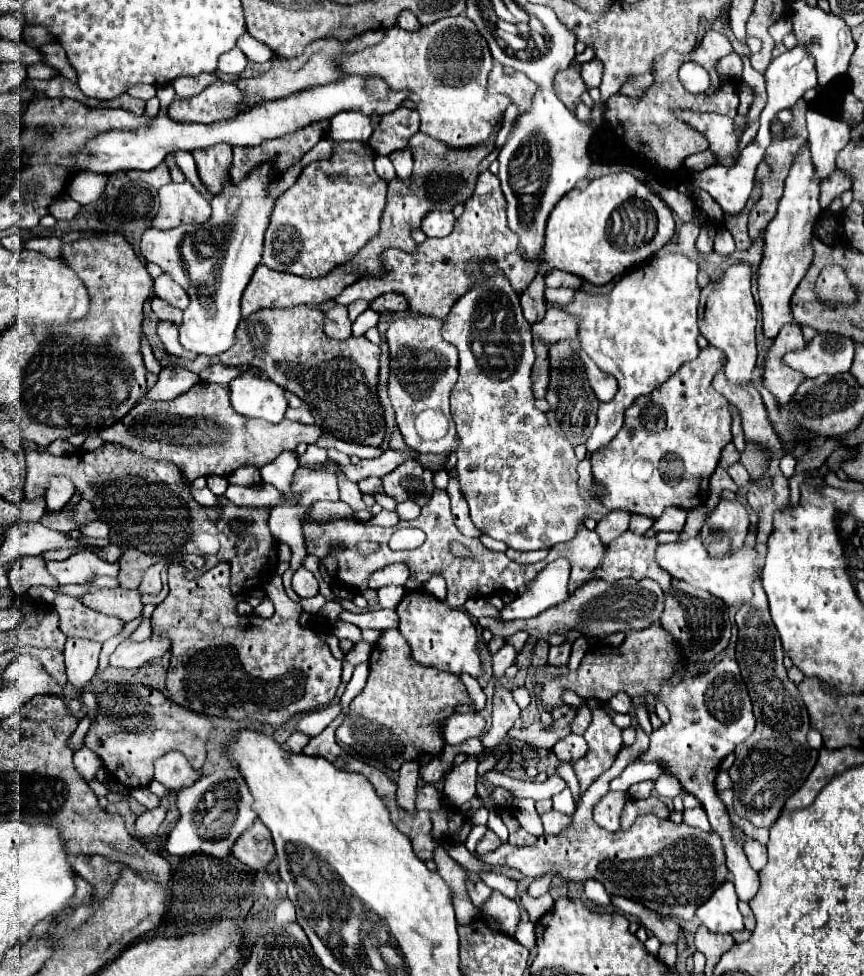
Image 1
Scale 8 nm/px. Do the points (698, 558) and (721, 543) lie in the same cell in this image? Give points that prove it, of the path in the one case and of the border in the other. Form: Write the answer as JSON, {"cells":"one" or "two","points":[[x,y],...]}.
{"cells":"two","points":[[700,535],[708,553],[715,556],[716,559],[721,559],[722,555],[734,554],[734,551],[740,550],[744,545]]}

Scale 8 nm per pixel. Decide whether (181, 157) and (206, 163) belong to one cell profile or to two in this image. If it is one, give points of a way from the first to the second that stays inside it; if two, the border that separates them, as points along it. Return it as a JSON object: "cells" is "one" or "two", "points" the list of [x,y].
{"cells":"two","points":[[191,153],[196,162],[197,172],[200,181],[205,185],[207,192],[209,192],[209,194],[214,195]]}

